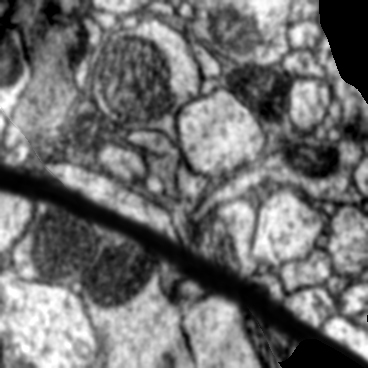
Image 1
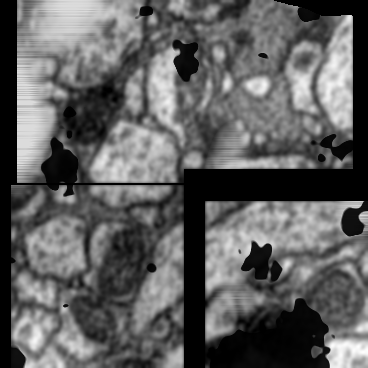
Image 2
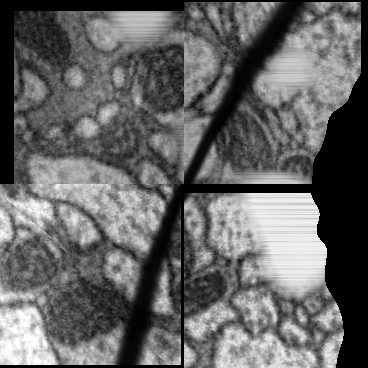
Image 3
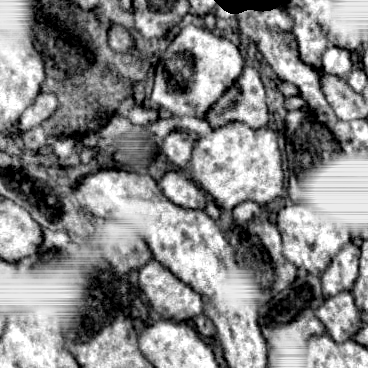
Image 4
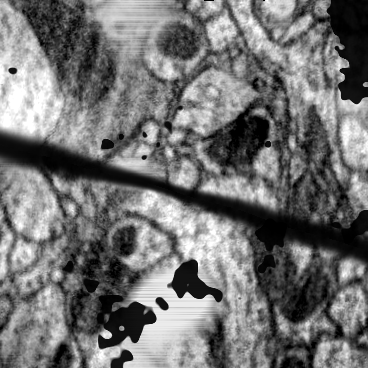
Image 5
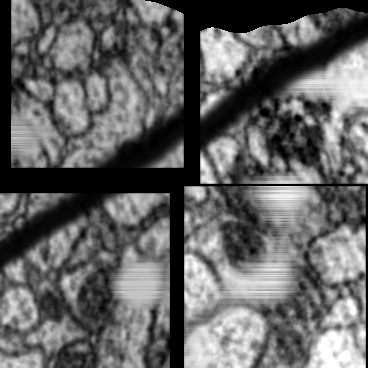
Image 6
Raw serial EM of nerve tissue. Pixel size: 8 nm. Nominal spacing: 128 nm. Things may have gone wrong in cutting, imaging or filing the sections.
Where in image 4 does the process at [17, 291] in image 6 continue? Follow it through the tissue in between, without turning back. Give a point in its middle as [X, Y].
[342, 320]

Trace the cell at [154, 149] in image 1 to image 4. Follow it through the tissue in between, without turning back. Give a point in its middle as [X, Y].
[179, 145]

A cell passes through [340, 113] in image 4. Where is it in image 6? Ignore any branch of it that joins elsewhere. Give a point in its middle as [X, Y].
[70, 114]

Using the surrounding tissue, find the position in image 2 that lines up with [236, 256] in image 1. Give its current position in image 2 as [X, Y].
[102, 264]

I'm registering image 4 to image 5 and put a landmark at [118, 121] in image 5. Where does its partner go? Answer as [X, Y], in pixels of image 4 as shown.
[104, 90]

